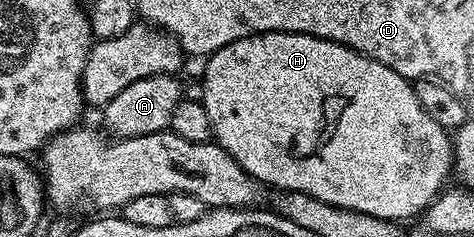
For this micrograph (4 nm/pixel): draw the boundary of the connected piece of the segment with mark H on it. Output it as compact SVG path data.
M276 30L275 32L267 32L266 34L252 34L246 38L235 40L223 48L219 48L215 53L208 55L208 57L204 59L204 62L205 79L201 82L201 94L199 93L199 101L207 108L207 116L211 116L213 138L215 139L217 145L223 147L223 149L229 153L229 155L233 157L234 160L236 160L236 162L238 162L239 165L242 166L250 176L252 176L252 178L257 179L258 183L265 185L266 182L269 186L277 186L273 188L276 188L278 191L294 190L295 192L303 192L307 196L315 196L315 200L323 200L332 206L363 212L369 216L392 218L394 220L402 220L401 218L413 218L416 214L417 217L424 215L426 208L428 208L433 201L436 200L438 194L442 193L442 191L446 189L447 183L445 183L445 181L448 180L449 174L451 178L451 171L454 169L453 146L451 143L450 131L443 129L439 124L435 124L435 120L431 120L431 116L427 116L427 112L423 108L423 104L419 104L419 96L417 95L414 83L410 81L410 79L403 77L403 75L399 72L395 72L391 68L387 68L383 64L379 64L379 60L368 58L366 54L355 52L351 48L347 48L338 42L323 40L322 38L311 36L310 34L289 34L286 30Z

